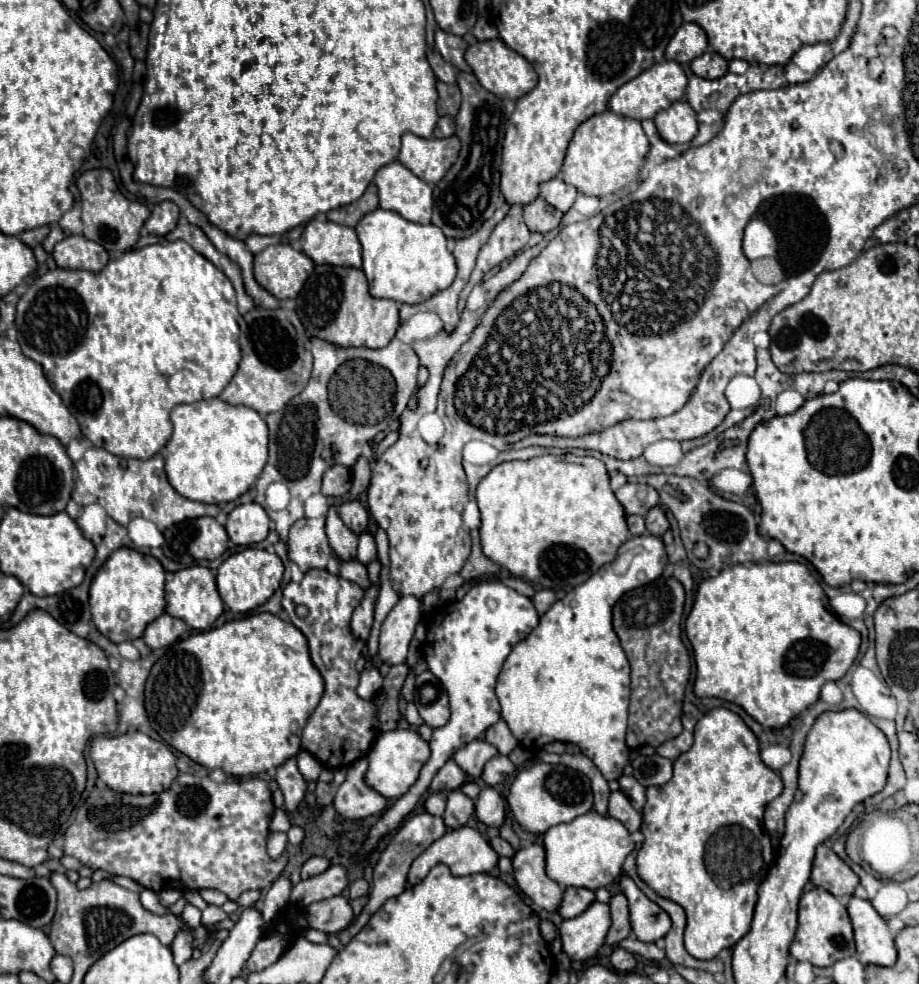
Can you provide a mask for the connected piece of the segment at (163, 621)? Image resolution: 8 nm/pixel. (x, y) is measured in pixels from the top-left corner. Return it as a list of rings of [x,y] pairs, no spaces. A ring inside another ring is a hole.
[[[163,613],[153,623],[147,625],[143,639],[145,639],[145,643],[147,643],[149,649],[159,649],[159,647],[167,647],[167,645],[175,643],[187,631],[189,629],[187,629],[187,625],[181,619],[175,619],[171,615]]]

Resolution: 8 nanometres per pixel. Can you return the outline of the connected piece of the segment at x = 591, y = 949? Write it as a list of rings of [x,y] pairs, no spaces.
[[[591,903],[591,907],[579,917],[565,919],[559,927],[563,951],[573,961],[585,961],[593,957],[605,943],[605,935],[611,927],[609,905]]]

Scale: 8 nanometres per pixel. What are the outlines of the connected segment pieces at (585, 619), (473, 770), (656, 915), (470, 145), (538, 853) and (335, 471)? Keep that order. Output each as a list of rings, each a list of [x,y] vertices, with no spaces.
[[[649,533],[631,537],[621,547],[621,551],[631,549],[635,549],[635,557],[623,575],[617,575],[613,571],[613,565],[603,567],[601,571],[591,575],[583,585],[575,587],[573,595],[565,595],[561,601],[557,601],[541,617],[539,627],[533,629],[533,633],[527,639],[513,647],[497,679],[501,715],[521,747],[541,749],[553,741],[575,743],[599,767],[607,781],[621,777],[623,767],[629,763],[629,749],[625,745],[629,705],[629,663],[625,651],[621,649],[619,637],[613,631],[611,609],[617,603],[617,599],[629,589],[647,585],[649,581],[658,579],[667,565],[667,551],[661,537],[653,537]]]
[[[477,739],[477,741],[471,741],[469,745],[461,747],[461,749],[453,755],[453,759],[457,761],[457,765],[459,765],[463,771],[469,773],[471,779],[477,779],[477,777],[481,777],[485,763],[487,763],[491,757],[495,757],[495,755],[499,755],[497,747],[489,745],[489,743],[483,741],[483,739]]]
[[[627,875],[621,879],[621,891],[629,899],[629,915],[635,937],[645,943],[655,943],[657,939],[665,937],[671,929],[669,915],[657,903],[649,901]]]
[[[459,73],[457,85],[463,95],[463,103],[459,115],[455,117],[457,131],[455,135],[461,141],[461,151],[457,161],[451,165],[449,173],[433,185],[433,215],[431,223],[437,225],[447,239],[469,237],[481,229],[481,225],[495,213],[497,205],[501,205],[499,193],[499,167],[501,167],[501,147],[507,127],[507,115],[503,101],[489,93],[475,75]]]
[[[539,843],[523,847],[513,857],[513,877],[519,889],[541,909],[557,911],[563,897],[559,887],[545,873],[545,849]]]
[[[331,465],[325,473],[323,473],[323,495],[331,495],[331,497],[339,497],[345,495],[351,489],[351,469],[343,467],[343,465]]]

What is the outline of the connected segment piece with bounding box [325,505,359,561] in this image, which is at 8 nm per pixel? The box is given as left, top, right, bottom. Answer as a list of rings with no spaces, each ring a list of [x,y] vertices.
[[[335,505],[329,507],[329,511],[327,511],[325,531],[327,531],[327,537],[329,537],[331,549],[339,559],[343,559],[343,561],[345,559],[355,559],[359,537],[339,519],[339,513],[337,513]]]

